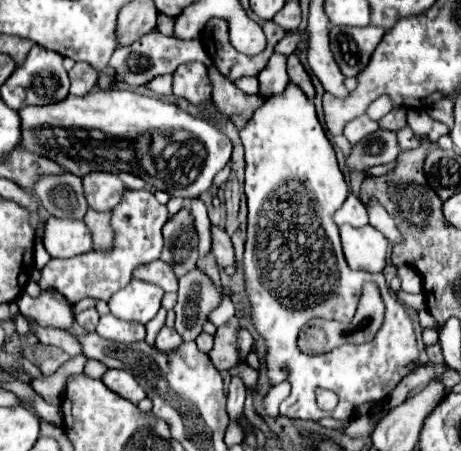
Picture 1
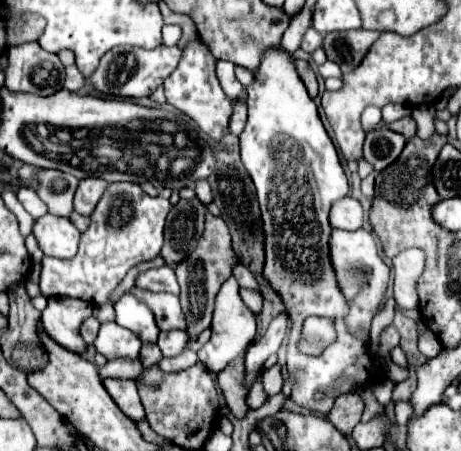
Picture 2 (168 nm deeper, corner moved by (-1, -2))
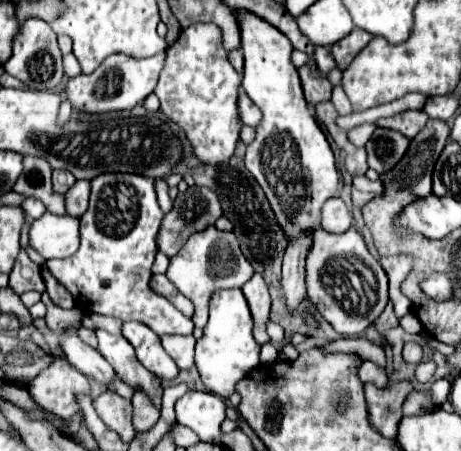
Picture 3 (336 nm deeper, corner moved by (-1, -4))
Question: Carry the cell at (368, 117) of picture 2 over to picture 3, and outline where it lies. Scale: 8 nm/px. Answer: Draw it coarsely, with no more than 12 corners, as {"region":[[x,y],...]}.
{"region":[[373,123],[357,125],[349,131],[357,147],[369,141],[375,125]]}

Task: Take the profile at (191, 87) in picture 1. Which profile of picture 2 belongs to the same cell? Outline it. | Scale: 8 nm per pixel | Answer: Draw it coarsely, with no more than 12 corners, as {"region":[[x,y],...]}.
{"region":[[189,41],[165,79],[169,105],[207,137],[227,135],[233,105],[217,59]]}

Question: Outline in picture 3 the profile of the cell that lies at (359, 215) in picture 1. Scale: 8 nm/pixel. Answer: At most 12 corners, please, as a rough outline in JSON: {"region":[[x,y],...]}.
{"region":[[339,197],[327,199],[321,227],[343,233],[351,227],[351,211]]}

